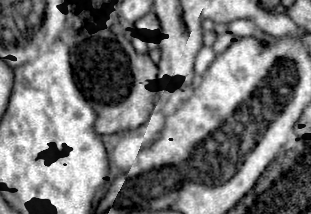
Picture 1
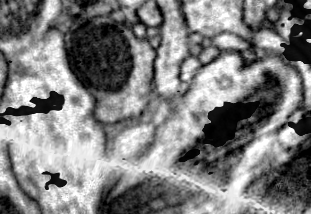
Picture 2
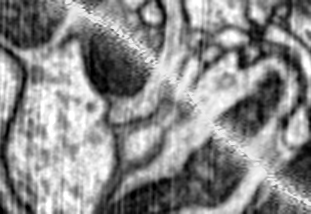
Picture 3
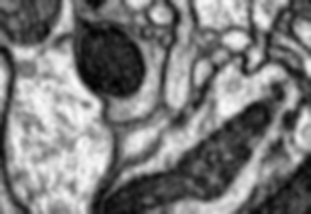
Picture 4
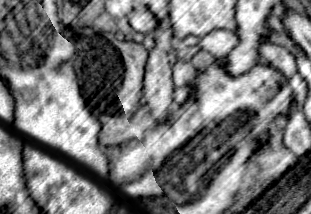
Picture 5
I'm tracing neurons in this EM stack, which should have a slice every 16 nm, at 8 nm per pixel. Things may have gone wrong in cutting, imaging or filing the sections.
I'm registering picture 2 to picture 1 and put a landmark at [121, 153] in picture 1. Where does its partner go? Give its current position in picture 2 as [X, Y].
[121, 144]

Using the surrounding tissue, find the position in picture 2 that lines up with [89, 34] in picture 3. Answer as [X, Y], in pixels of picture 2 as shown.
[70, 29]

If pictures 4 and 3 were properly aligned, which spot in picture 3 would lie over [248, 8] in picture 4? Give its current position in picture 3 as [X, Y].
[243, 6]

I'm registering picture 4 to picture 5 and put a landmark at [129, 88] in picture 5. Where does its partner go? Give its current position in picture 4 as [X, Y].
[147, 89]

